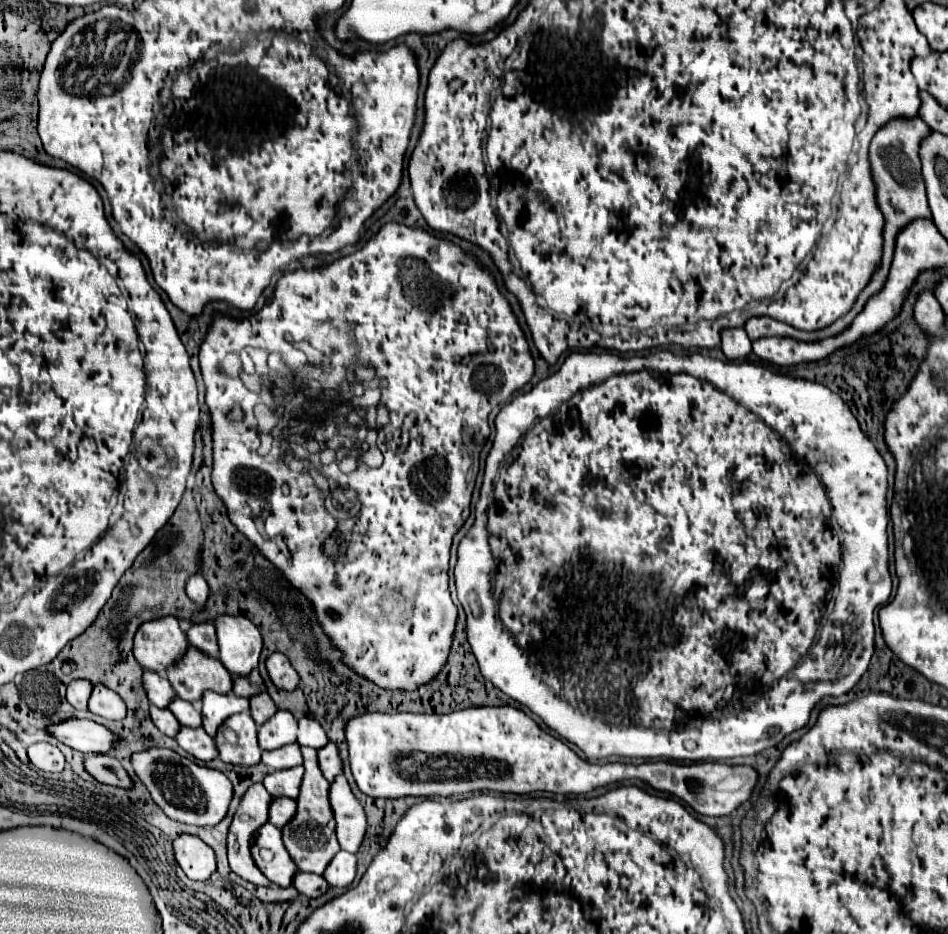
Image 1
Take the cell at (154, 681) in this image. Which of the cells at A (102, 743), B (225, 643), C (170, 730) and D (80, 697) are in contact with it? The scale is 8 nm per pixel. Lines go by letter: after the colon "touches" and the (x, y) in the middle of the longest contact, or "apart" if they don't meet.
A: apart
B: apart
C: touches (159, 707)
D: apart

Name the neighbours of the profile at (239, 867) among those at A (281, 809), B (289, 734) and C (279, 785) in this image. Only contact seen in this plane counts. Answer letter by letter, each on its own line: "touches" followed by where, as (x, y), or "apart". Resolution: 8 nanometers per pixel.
A: touches (268, 809)
B: apart
C: touches (267, 790)

